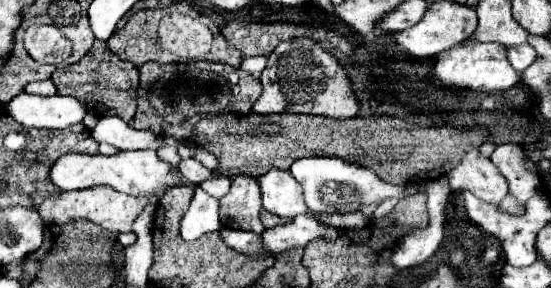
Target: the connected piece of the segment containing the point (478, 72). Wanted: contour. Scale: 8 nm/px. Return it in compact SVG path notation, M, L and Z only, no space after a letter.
M495 42L457 44L439 54L431 74L435 80L439 80L447 88L461 88L461 90L471 90L471 92L481 92L481 94L509 90L515 82L521 80L521 74L515 72L513 66L505 60L505 46L495 44Z

